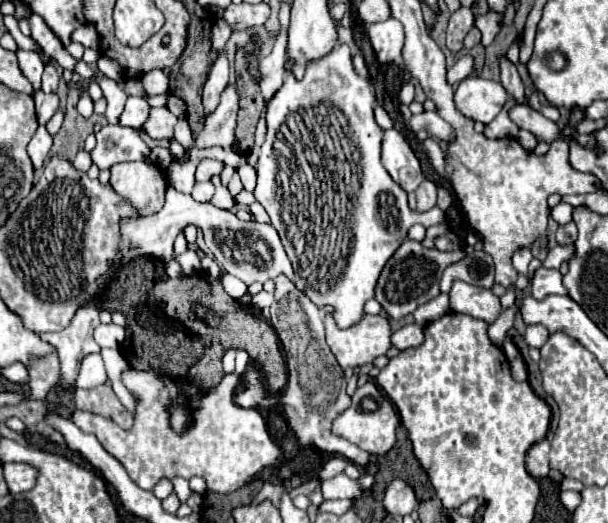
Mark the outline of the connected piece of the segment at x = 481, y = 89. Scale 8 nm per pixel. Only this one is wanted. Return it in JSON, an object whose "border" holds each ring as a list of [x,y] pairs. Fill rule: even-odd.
{"border":[[[468,76],[454,92],[456,110],[474,122],[492,122],[508,100],[508,92],[494,80]]]}

